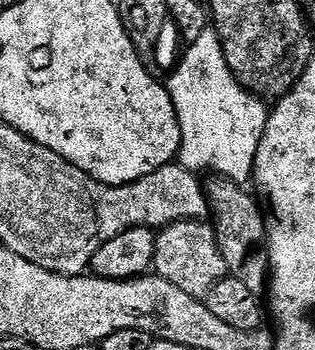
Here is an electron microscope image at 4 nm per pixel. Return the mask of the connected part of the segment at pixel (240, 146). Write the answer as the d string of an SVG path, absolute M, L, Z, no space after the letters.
M205 29L184 48L185 55L177 71L167 78L169 95L175 104L181 129L181 147L176 161L188 170L215 170L232 183L245 184L249 177L254 177L259 144L263 140L270 111L267 106L265 110L266 103L246 89L233 73L216 30Z

